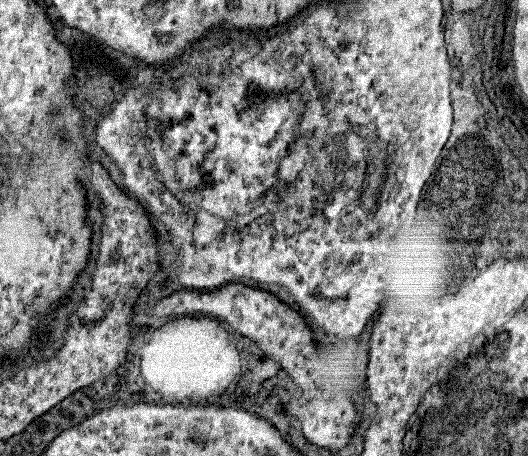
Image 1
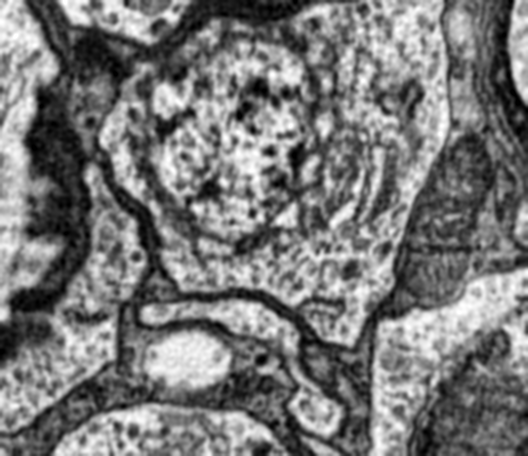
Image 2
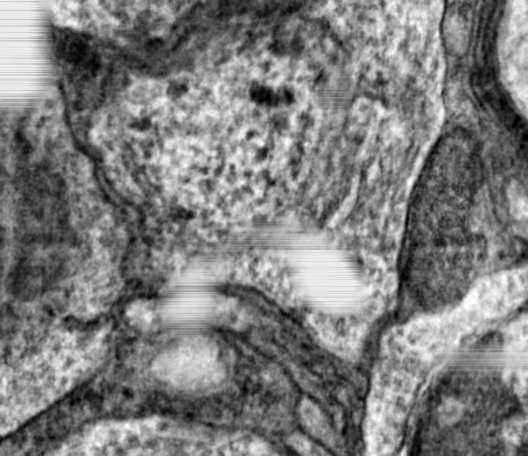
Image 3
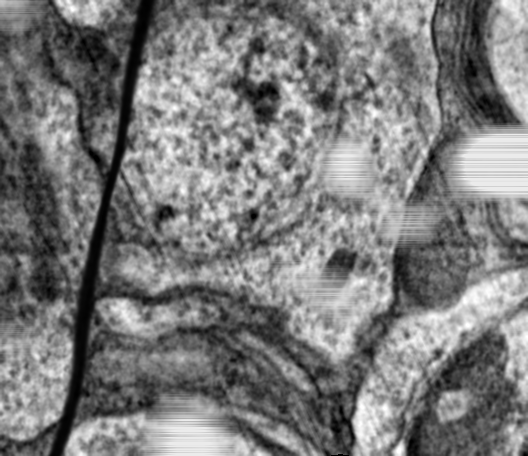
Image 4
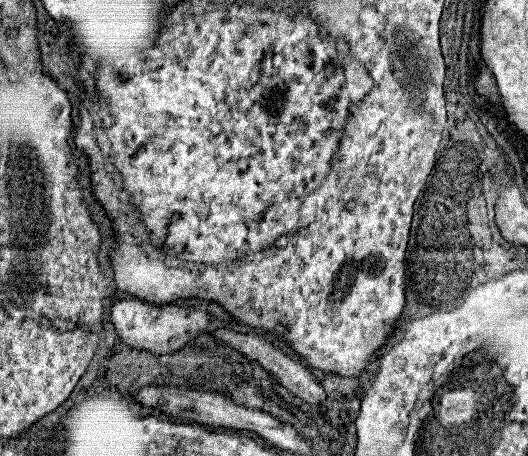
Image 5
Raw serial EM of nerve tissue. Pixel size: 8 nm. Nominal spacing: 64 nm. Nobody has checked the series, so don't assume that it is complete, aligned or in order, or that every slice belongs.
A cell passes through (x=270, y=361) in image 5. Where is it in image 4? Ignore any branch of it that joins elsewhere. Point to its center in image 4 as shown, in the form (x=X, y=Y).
(x=293, y=375)

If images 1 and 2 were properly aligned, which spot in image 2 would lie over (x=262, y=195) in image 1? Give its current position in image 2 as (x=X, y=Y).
(x=265, y=205)

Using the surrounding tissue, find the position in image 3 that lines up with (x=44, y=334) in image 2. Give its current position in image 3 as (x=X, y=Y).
(x=42, y=341)

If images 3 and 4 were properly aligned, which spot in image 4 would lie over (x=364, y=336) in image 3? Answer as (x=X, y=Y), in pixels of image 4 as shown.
(x=355, y=328)

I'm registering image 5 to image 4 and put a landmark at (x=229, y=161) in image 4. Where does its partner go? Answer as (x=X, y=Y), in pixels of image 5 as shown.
(x=240, y=164)

